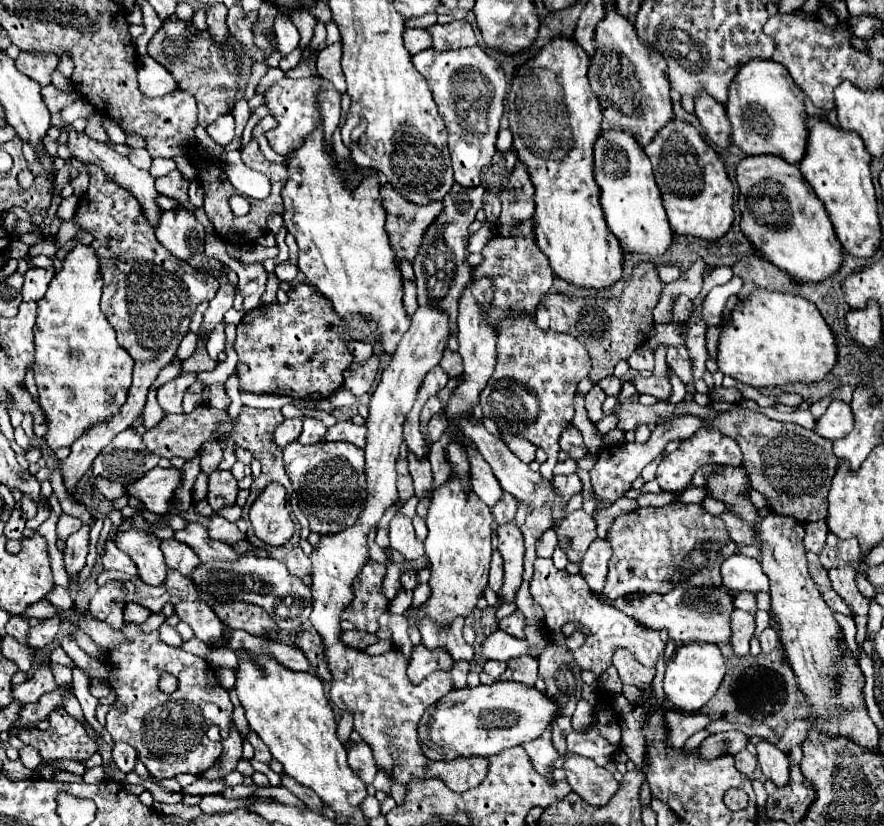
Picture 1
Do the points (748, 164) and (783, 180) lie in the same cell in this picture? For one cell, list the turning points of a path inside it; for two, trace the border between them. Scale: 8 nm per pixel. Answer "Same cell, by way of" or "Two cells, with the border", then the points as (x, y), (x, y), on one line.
Same cell, by way of (765, 169)

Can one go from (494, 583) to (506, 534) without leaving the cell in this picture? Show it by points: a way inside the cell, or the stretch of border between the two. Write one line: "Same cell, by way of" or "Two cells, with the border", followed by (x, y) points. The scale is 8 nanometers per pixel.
Two cells, with the border (495, 547), (501, 552), (501, 557), (503, 557), (504, 561), (504, 575), (502, 587), (500, 592), (497, 593)

